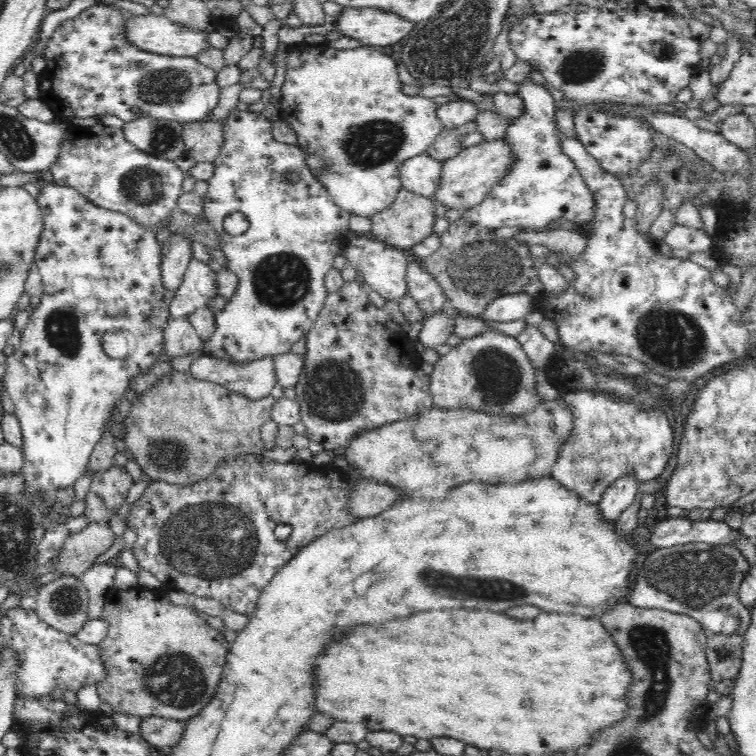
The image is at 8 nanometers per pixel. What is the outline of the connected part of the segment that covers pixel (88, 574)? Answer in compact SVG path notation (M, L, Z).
M106 562L93 564L79 576L79 581L87 590L89 596L89 609L87 610L87 620L99 618L101 605L104 602L107 590L113 586L113 578L117 567L114 563Z

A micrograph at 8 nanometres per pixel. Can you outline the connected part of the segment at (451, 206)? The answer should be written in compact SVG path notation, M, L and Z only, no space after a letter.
M503 140L482 141L476 146L458 151L454 156L441 162L440 180L429 199L433 205L442 206L447 210L462 211L479 205L488 189L504 176L509 162L509 150Z

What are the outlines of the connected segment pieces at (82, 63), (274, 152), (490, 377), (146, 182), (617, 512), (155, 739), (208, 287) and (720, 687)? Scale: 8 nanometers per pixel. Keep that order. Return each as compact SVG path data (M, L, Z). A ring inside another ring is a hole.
M94 5L60 23L45 48L45 69L38 74L39 99L53 110L54 118L69 124L71 120L99 116L114 116L125 123L136 118L152 118L184 124L210 116L218 106L221 90L215 81L216 72L202 65L194 56L154 54L129 46L120 35L121 22L122 15L119 12Z
M236 108L228 114L226 134L224 134L224 144L222 145L218 156L212 162L212 178L207 181L208 189L206 190L206 195L203 197L202 216L216 231L218 246L220 250L222 250L222 254L224 254L223 268L234 274L235 289L233 290L232 296L227 298L224 308L222 308L218 314L215 314L214 330L210 337L203 340L201 351L202 355L217 358L220 362L228 362L230 365L236 366L244 366L264 357L286 354L287 352L290 352L290 347L293 344L296 344L296 342L303 338L322 308L325 296L328 293L324 288L326 275L332 270L332 264L334 264L336 256L338 256L341 251L341 247L347 242L347 233L350 231L348 228L348 219L351 216L350 212L340 208L335 202L332 202L332 199L328 196L327 190L322 186L322 183L311 174L312 170L310 170L310 166L308 166L307 152L297 144L290 145L276 142L271 133L272 125L273 123L264 117L264 115L250 112L249 110L242 111ZM291 170L298 170L301 177L300 182L296 184L288 184L284 180L284 173ZM230 212L244 212L248 217L250 225L244 234L240 234L240 236L230 236L230 234L222 228L222 220L224 220Z
M490 330L480 336L464 338L462 343L452 347L447 354L433 364L433 370L429 375L428 391L432 396L435 408L470 410L481 414L496 416L502 414L504 418L528 422L524 418L530 418L545 404L544 396L538 392L538 370L532 363L532 359L524 350L518 337L501 333L498 330Z
M72 125L70 140L64 142L58 158L49 170L51 182L73 188L96 206L128 215L134 222L149 228L178 209L178 200L183 193L182 183L186 175L173 161L142 152L124 140L120 129L109 126L82 128Z
M632 477L620 478L605 489L597 506L600 519L604 519L606 525L615 525L618 518L634 506L639 494L637 483L638 480Z
M151 716L141 719L140 734L148 744L172 748L184 740L186 725L178 719Z
M192 255L182 286L175 292L173 301L168 305L167 318L176 320L187 317L197 308L206 307L206 301L211 296L218 295L215 290L214 271Z
M704 626L708 640L708 686L721 695L732 694L743 665L743 635L722 636Z

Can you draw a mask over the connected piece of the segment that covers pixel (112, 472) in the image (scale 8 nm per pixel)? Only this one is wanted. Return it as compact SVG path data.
M112 465L91 474L91 487L104 499L106 507L118 508L125 501L134 480L122 466Z

